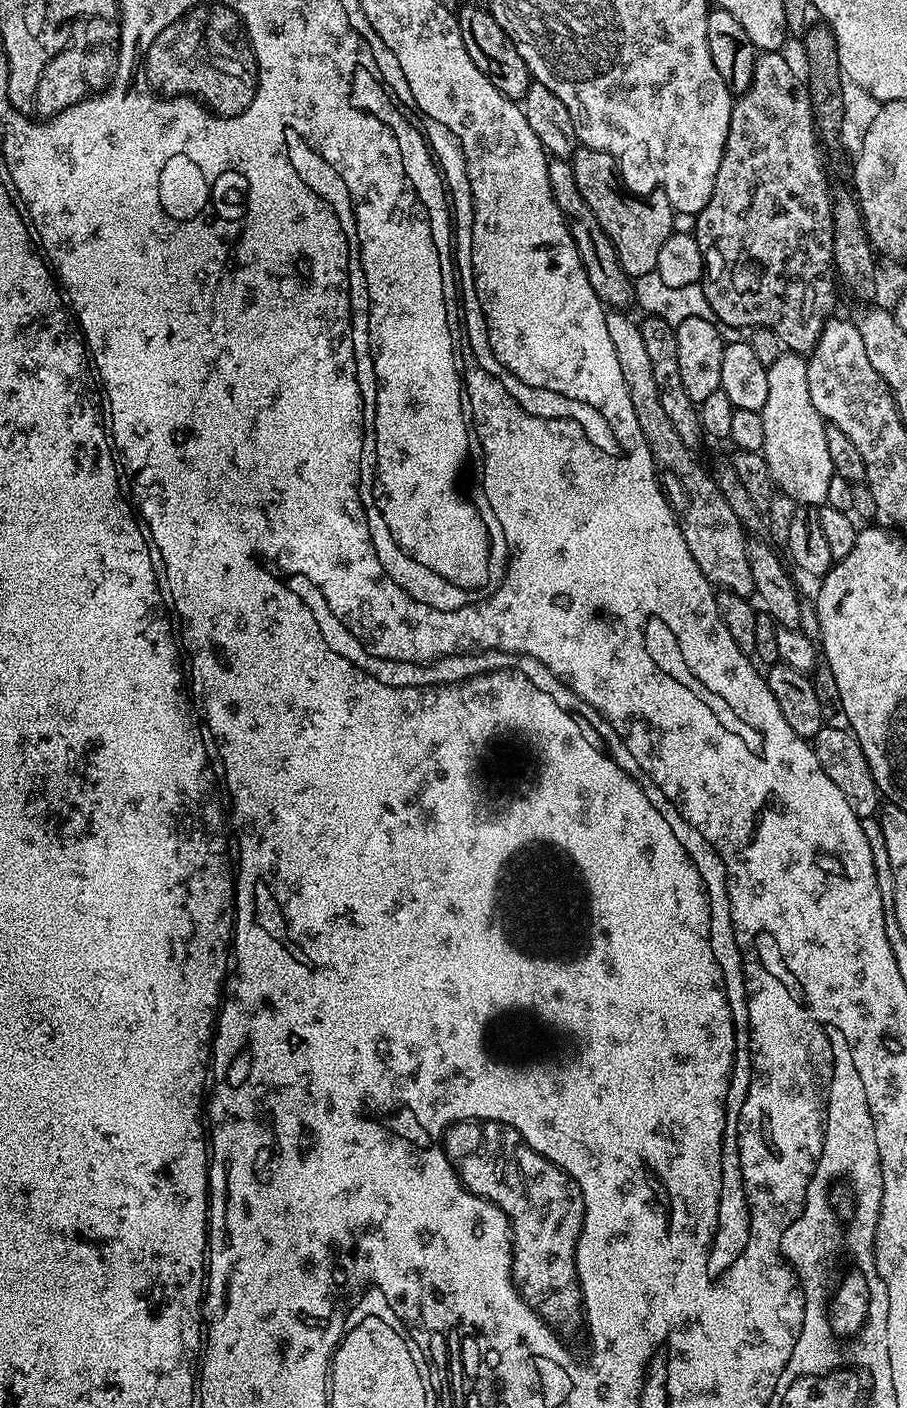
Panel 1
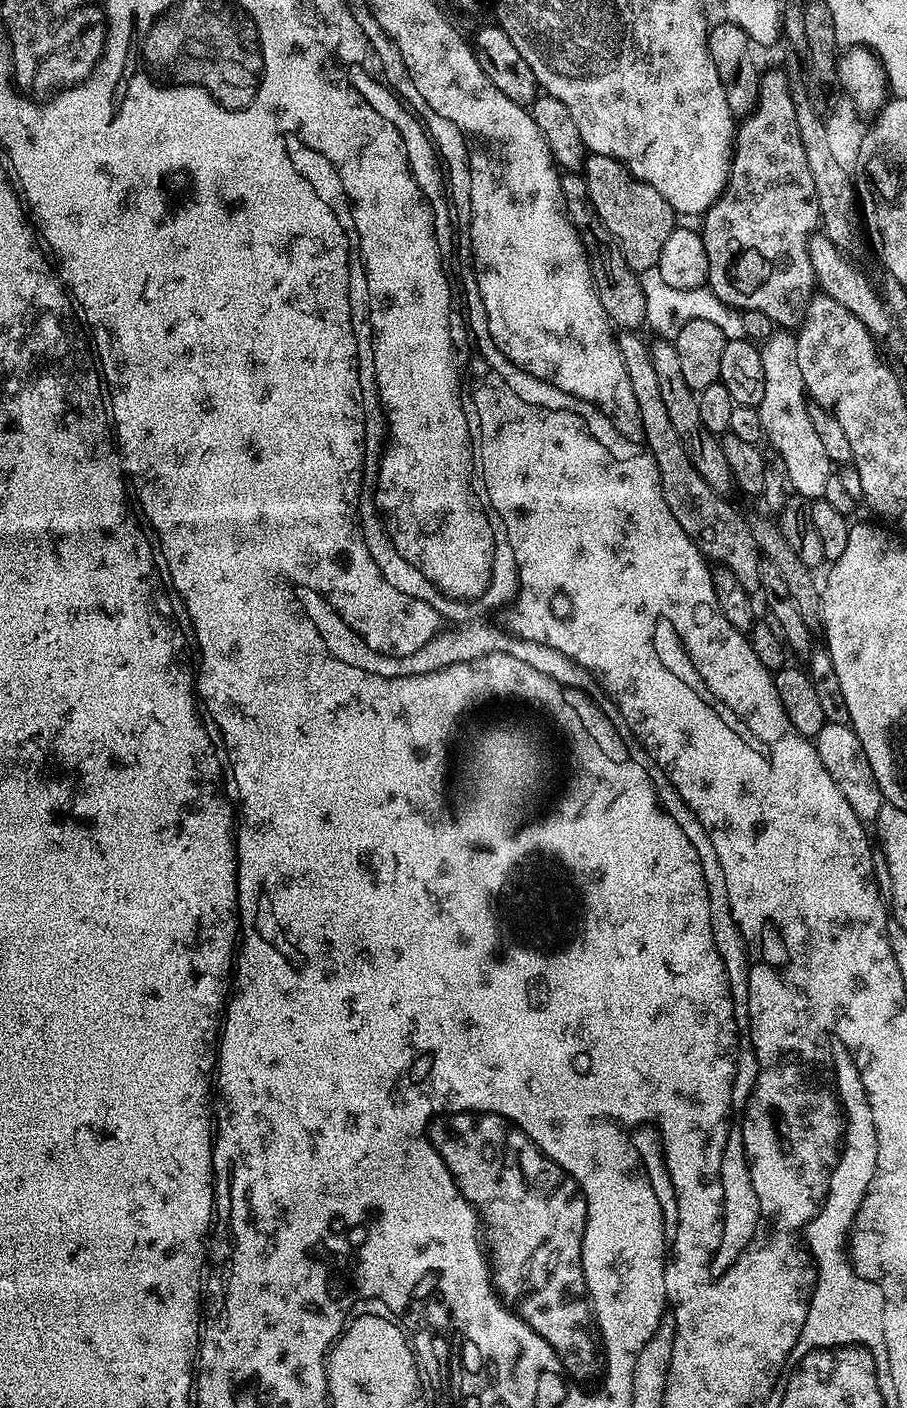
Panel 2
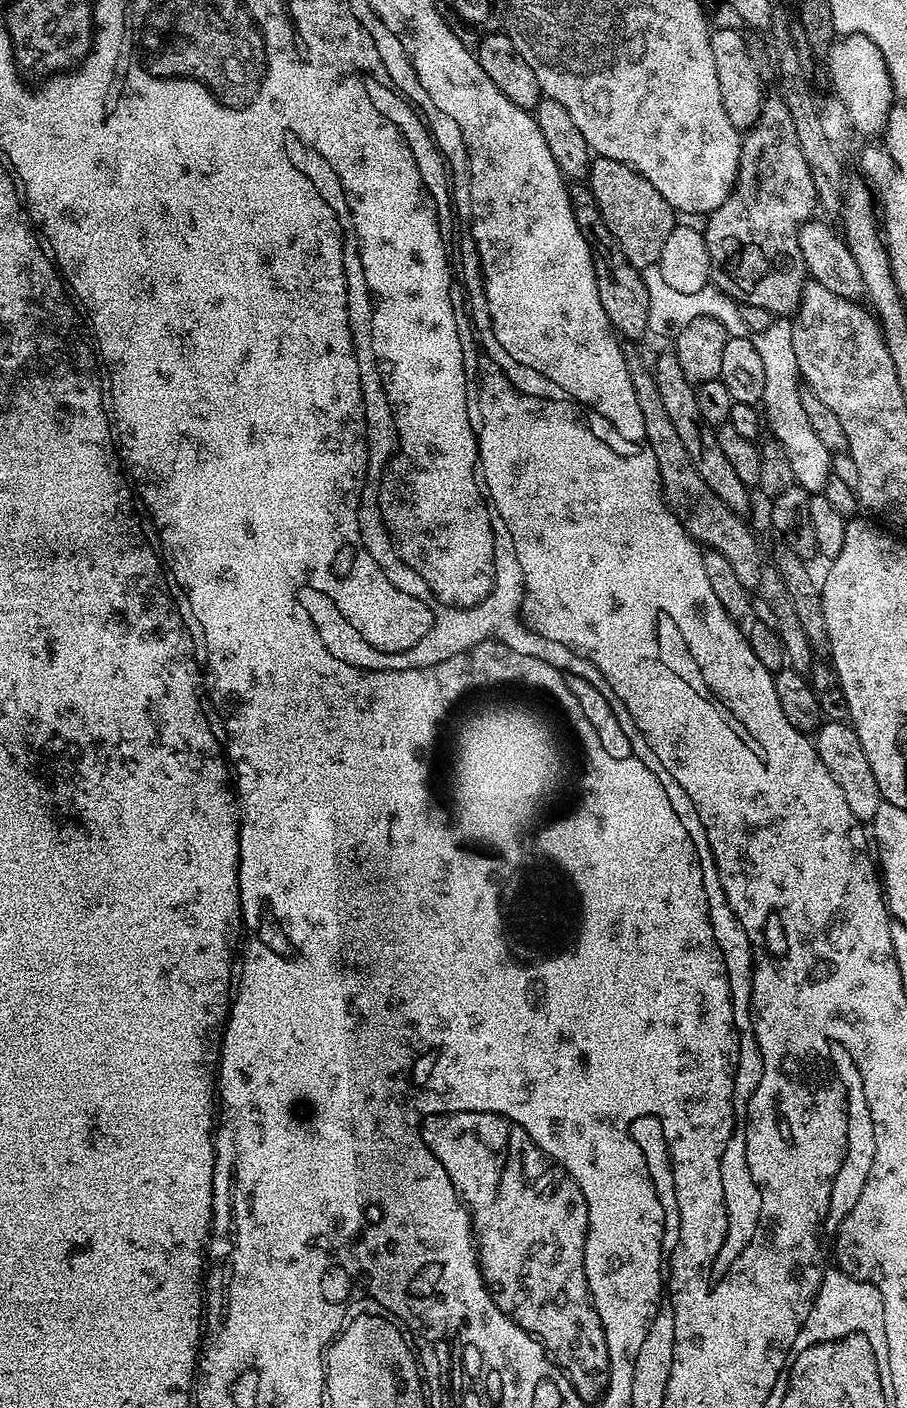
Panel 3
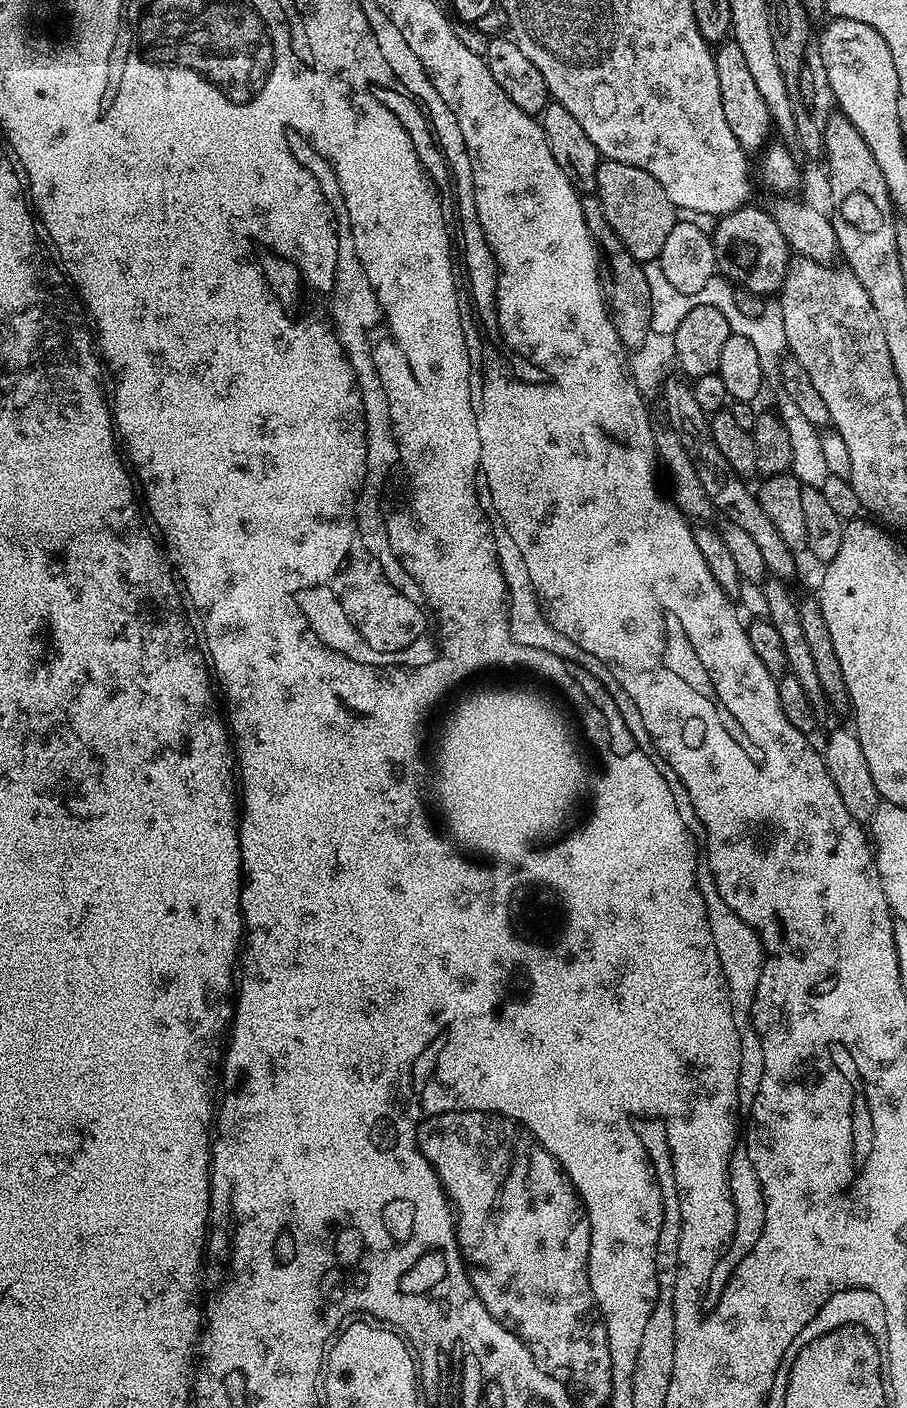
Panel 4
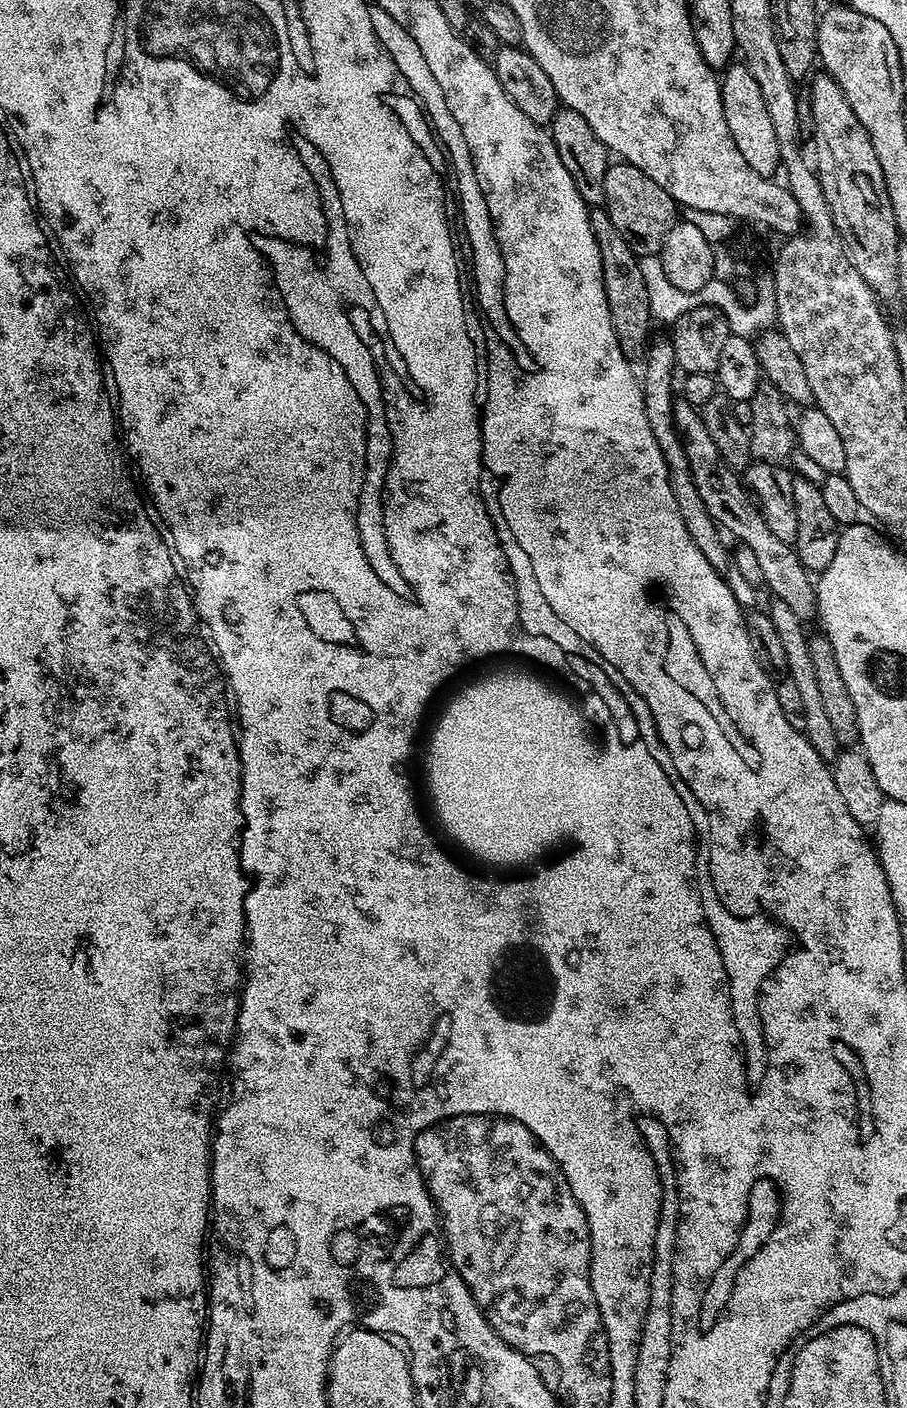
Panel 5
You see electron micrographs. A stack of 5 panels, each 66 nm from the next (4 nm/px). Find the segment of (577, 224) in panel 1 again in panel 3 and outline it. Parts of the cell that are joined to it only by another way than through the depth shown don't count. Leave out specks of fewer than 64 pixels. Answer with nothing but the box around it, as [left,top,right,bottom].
[568,183,650,342]

